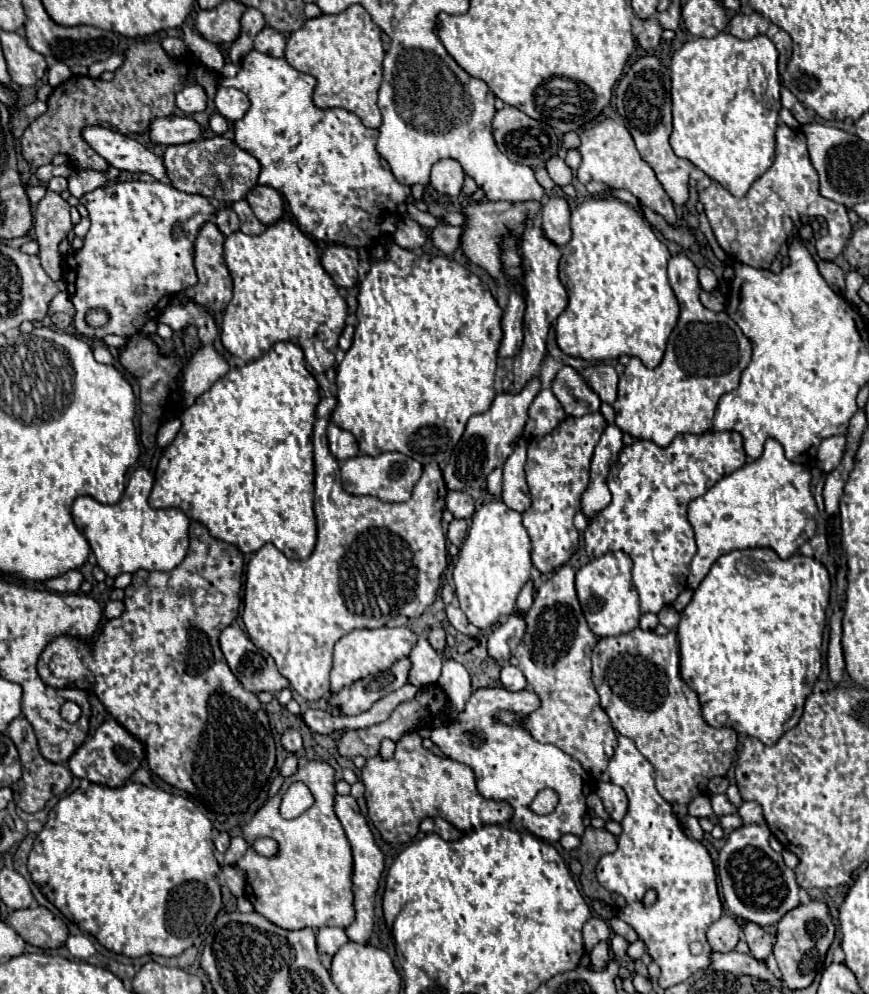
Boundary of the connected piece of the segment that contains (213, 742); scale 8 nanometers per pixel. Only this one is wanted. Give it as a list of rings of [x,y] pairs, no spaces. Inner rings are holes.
[[[192,521],[190,523],[190,549],[184,557],[184,561],[174,567],[172,571],[144,571],[140,569],[138,573],[134,573],[134,579],[130,583],[130,587],[126,589],[126,597],[124,597],[124,613],[118,617],[118,619],[110,619],[102,633],[98,635],[98,639],[94,641],[92,649],[88,653],[82,651],[82,639],[76,639],[76,637],[70,637],[70,635],[60,635],[56,639],[52,639],[48,643],[48,647],[42,651],[40,659],[38,659],[38,675],[40,679],[50,685],[50,687],[56,687],[56,689],[66,689],[66,687],[78,687],[78,689],[88,689],[92,691],[100,703],[106,707],[106,711],[132,735],[136,737],[142,745],[144,745],[144,753],[146,753],[146,763],[150,767],[150,771],[154,775],[158,775],[162,781],[166,781],[168,785],[174,785],[186,793],[190,793],[198,803],[202,803],[206,809],[214,811],[214,813],[224,813],[224,815],[230,815],[230,813],[242,813],[250,807],[252,801],[256,801],[256,797],[260,795],[260,791],[264,789],[274,765],[276,765],[276,745],[274,745],[274,739],[272,739],[272,733],[270,733],[270,725],[268,725],[268,717],[266,717],[266,711],[262,709],[258,697],[250,691],[246,691],[238,681],[236,677],[232,675],[232,671],[228,669],[226,661],[224,661],[224,655],[220,651],[220,645],[218,645],[218,635],[220,635],[220,627],[228,627],[236,615],[238,615],[238,607],[240,607],[240,589],[242,589],[242,569],[244,569],[244,561],[242,561],[242,553],[232,545],[232,543],[226,543],[226,541],[218,541],[214,539],[208,529],[198,523],[198,521]]]

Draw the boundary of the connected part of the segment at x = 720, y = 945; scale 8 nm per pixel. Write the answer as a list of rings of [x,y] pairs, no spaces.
[[[722,915],[716,923],[712,923],[708,927],[708,943],[712,947],[712,951],[720,951],[720,953],[728,953],[736,947],[738,937],[740,937],[740,925],[736,923],[734,917],[730,915]]]

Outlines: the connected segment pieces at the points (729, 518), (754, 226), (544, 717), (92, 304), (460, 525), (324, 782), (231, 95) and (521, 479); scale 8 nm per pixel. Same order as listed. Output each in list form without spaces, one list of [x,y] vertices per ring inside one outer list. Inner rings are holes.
[[[768,439],[760,459],[746,463],[742,469],[720,479],[706,495],[694,499],[688,505],[688,519],[696,533],[698,553],[692,559],[688,585],[698,587],[712,563],[734,549],[770,547],[782,559],[794,555],[816,533],[816,509],[812,507],[812,513],[806,511],[806,505],[816,505],[810,479],[808,467],[788,461],[782,445],[776,439]]]
[[[780,125],[776,129],[776,159],[772,167],[750,187],[746,197],[738,199],[730,195],[716,181],[698,193],[718,245],[736,261],[756,269],[768,269],[772,265],[782,243],[794,233],[796,225],[802,223],[802,217],[822,215],[826,219],[828,233],[816,241],[816,251],[826,261],[834,261],[842,253],[852,233],[848,211],[842,205],[820,197],[816,169],[812,169],[812,163],[808,161],[806,139],[796,131],[798,129],[790,129],[788,125]]]
[[[562,565],[548,581],[536,591],[534,603],[524,615],[526,631],[524,639],[514,651],[518,669],[540,697],[540,707],[520,719],[516,713],[498,711],[496,721],[504,725],[522,725],[540,743],[550,743],[570,757],[574,757],[584,771],[595,779],[606,771],[610,757],[616,749],[616,733],[604,709],[600,707],[598,693],[592,683],[590,655],[598,643],[596,635],[588,629],[582,615],[576,589],[574,589],[574,567]]]
[[[162,181],[110,183],[86,193],[80,203],[88,209],[92,225],[84,237],[84,247],[66,255],[62,263],[68,295],[76,307],[76,331],[92,339],[102,339],[106,335],[134,337],[140,333],[146,321],[158,319],[162,315],[174,295],[178,295],[186,285],[192,287],[198,281],[194,271],[194,241],[200,227],[218,213],[218,207],[202,195],[176,191]],[[90,309],[104,309],[110,315],[110,321],[104,327],[90,327],[86,323],[86,313]]]
[[[454,519],[450,523],[450,527],[448,527],[448,541],[460,547],[464,537],[466,537],[466,533],[468,533],[468,523],[464,519]]]
[[[308,761],[292,777],[288,777],[282,789],[258,809],[252,821],[244,827],[244,839],[248,845],[258,837],[272,837],[280,845],[280,853],[272,859],[258,855],[252,847],[240,859],[240,869],[246,873],[246,899],[254,905],[254,911],[264,915],[270,923],[298,931],[304,927],[342,927],[346,929],[354,917],[352,895],[352,851],[346,839],[344,827],[334,813],[334,769],[326,761]],[[302,781],[314,795],[314,805],[300,817],[286,821],[280,815],[280,801],[288,787]]]
[[[218,87],[218,93],[214,97],[214,105],[222,117],[226,117],[228,121],[238,121],[248,111],[250,101],[240,89]]]
[[[520,439],[514,453],[506,459],[502,471],[504,471],[504,485],[502,485],[502,501],[522,513],[530,505],[530,493],[526,485],[526,475],[524,475],[524,465],[526,465],[526,439]]]

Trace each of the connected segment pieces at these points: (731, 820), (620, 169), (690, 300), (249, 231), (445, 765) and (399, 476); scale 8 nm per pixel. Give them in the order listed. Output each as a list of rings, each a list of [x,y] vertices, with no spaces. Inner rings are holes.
[[[726,815],[726,817],[722,817],[722,819],[716,817],[714,823],[720,825],[722,829],[738,829],[738,827],[742,825],[742,819],[740,819],[738,815]]]
[[[604,119],[598,125],[582,131],[580,147],[576,151],[582,157],[582,163],[576,171],[576,177],[580,183],[586,185],[588,181],[598,181],[598,183],[606,183],[610,189],[626,189],[632,195],[636,195],[646,207],[650,207],[652,211],[662,215],[668,225],[676,223],[676,211],[674,211],[670,197],[664,193],[662,185],[656,181],[652,167],[640,157],[628,129],[622,123],[618,123],[614,119]]]
[[[684,255],[672,257],[668,261],[668,279],[670,279],[674,295],[680,303],[680,319],[670,333],[672,337],[668,337],[664,359],[656,369],[646,369],[638,357],[632,357],[630,363],[626,365],[626,371],[620,377],[618,399],[614,403],[616,425],[636,439],[654,441],[658,447],[668,447],[674,441],[674,437],[680,433],[696,433],[698,435],[698,433],[710,431],[718,399],[724,393],[730,393],[738,387],[742,369],[750,363],[750,355],[752,355],[752,345],[750,345],[748,337],[740,331],[736,321],[732,321],[728,317],[728,313],[710,311],[700,303],[700,299],[698,299],[698,293],[700,293],[698,269],[692,265],[690,259],[686,259]]]
[[[236,201],[234,205],[232,205],[232,209],[236,211],[236,215],[238,215],[238,219],[240,219],[240,231],[242,233],[246,233],[246,235],[260,235],[260,233],[264,233],[266,231],[266,227],[256,219],[256,215],[252,213],[252,209],[250,209],[250,205],[248,205],[248,201]]]
[[[416,731],[404,735],[396,743],[396,753],[392,759],[368,759],[362,767],[362,781],[366,785],[364,797],[368,817],[384,841],[412,839],[424,817],[444,817],[458,831],[470,831],[490,823],[504,825],[514,813],[506,801],[486,799],[478,793],[470,767],[448,757],[436,757],[424,749],[422,737]]]
[[[380,453],[378,457],[358,455],[358,457],[344,461],[340,467],[342,485],[350,495],[374,495],[380,501],[390,501],[390,503],[408,501],[422,471],[424,471],[422,463],[410,459],[402,453]]]

